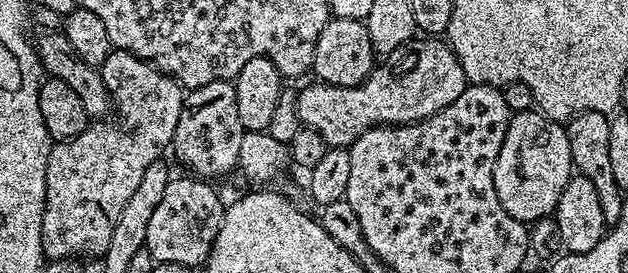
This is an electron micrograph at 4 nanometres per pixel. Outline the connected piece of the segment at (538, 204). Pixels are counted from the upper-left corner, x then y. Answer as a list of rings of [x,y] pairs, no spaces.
[[[535,108],[512,113],[493,174],[498,198],[511,217],[526,224],[550,217],[573,171],[571,147],[562,123],[549,119]]]

